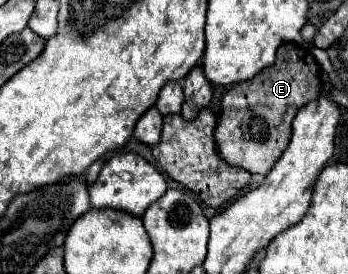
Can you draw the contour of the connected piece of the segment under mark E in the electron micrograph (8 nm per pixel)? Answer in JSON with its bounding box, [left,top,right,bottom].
[214,44,320,176]

